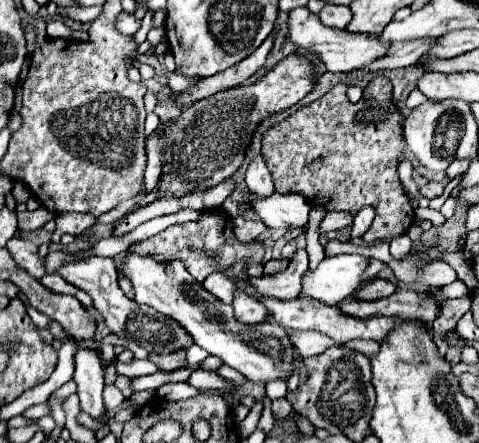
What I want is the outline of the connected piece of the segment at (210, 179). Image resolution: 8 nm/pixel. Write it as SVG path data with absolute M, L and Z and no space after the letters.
M289 55L255 85L239 85L205 97L183 109L175 121L161 119L159 131L165 135L165 167L159 181L159 199L205 191L233 175L243 165L245 151L261 121L301 101L313 85L313 65L305 57Z

